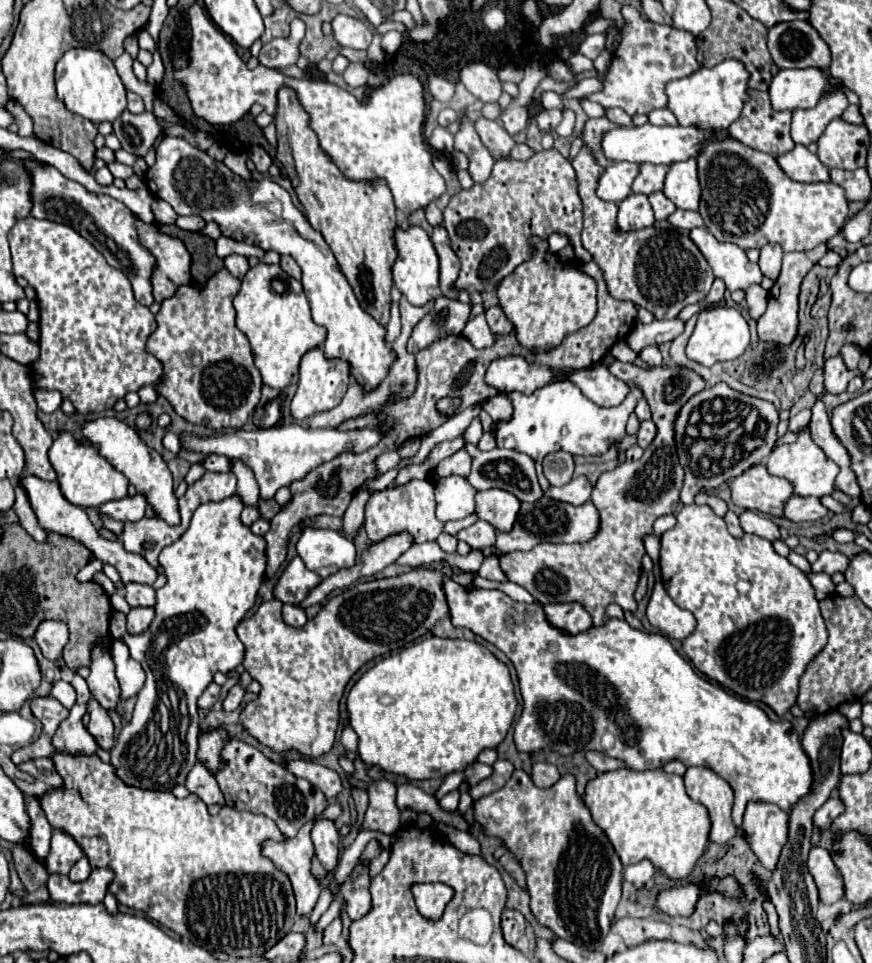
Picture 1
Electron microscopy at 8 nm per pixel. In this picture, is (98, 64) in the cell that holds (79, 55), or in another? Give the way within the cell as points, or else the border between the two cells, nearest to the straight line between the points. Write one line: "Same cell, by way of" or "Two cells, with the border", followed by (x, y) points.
Same cell, by way of (89, 59)

